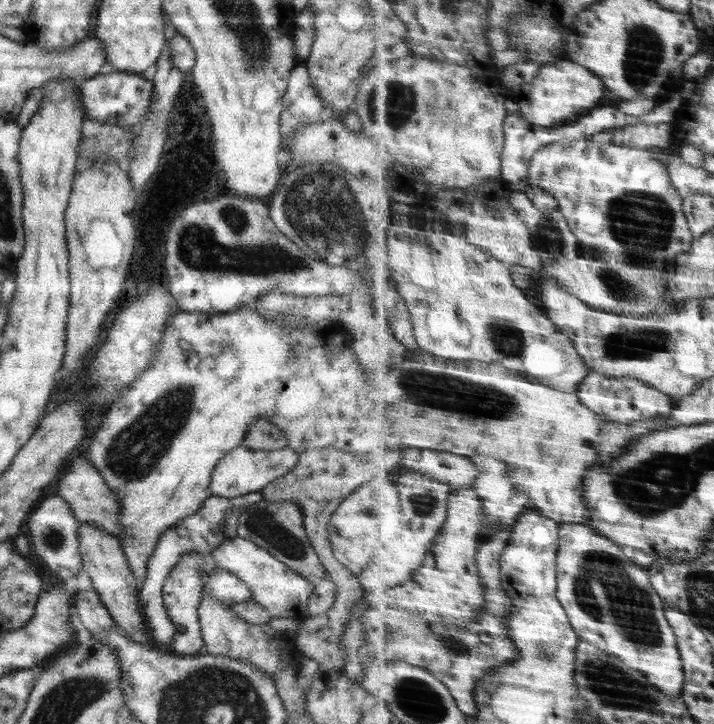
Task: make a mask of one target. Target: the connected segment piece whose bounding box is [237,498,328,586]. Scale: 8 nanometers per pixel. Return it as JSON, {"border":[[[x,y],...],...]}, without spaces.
{"border":[[[263,498],[260,502],[242,510],[237,522],[237,535],[252,540],[254,544],[264,548],[266,552],[287,564],[292,570],[296,570],[302,578],[306,578],[315,586],[320,584],[328,574],[306,535],[306,529],[302,527],[302,520],[304,520],[302,507],[298,503],[294,501],[270,502]]]}

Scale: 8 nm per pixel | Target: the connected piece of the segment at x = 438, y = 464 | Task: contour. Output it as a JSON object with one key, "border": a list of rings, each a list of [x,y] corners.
{"border":[[[406,447],[402,468],[406,471],[426,473],[446,481],[454,490],[476,488],[476,480],[482,469],[470,457],[448,451]]]}

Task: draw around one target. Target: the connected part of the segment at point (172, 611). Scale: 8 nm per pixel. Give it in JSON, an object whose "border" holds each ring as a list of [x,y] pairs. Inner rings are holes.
{"border":[[[188,551],[182,555],[182,559],[174,565],[162,588],[164,607],[168,609],[170,619],[178,625],[178,634],[172,638],[167,649],[184,657],[196,657],[203,654],[204,639],[202,639],[198,620],[203,584],[202,573],[200,573],[202,572],[202,564],[204,564],[202,558],[204,555],[196,551]]]}

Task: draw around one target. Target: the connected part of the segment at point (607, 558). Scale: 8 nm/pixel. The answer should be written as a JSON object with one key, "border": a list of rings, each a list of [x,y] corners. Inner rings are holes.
{"border":[[[561,523],[561,548],[558,555],[558,570],[559,570],[559,591],[558,596],[561,597],[561,601],[566,606],[566,610],[569,612],[571,623],[574,624],[574,628],[578,630],[578,634],[586,640],[590,640],[592,644],[598,644],[602,650],[610,652],[610,654],[616,654],[620,656],[626,664],[630,664],[632,668],[636,668],[646,676],[650,676],[650,682],[660,690],[664,692],[666,696],[672,696],[672,698],[682,698],[684,696],[684,686],[686,686],[686,674],[685,674],[685,662],[681,654],[681,648],[678,642],[677,632],[674,630],[673,625],[668,620],[666,611],[668,605],[664,598],[660,596],[660,593],[654,588],[654,584],[651,581],[651,575],[647,567],[635,564],[624,554],[623,546],[614,542],[608,535],[604,535],[596,530],[592,524],[589,523]]]}

